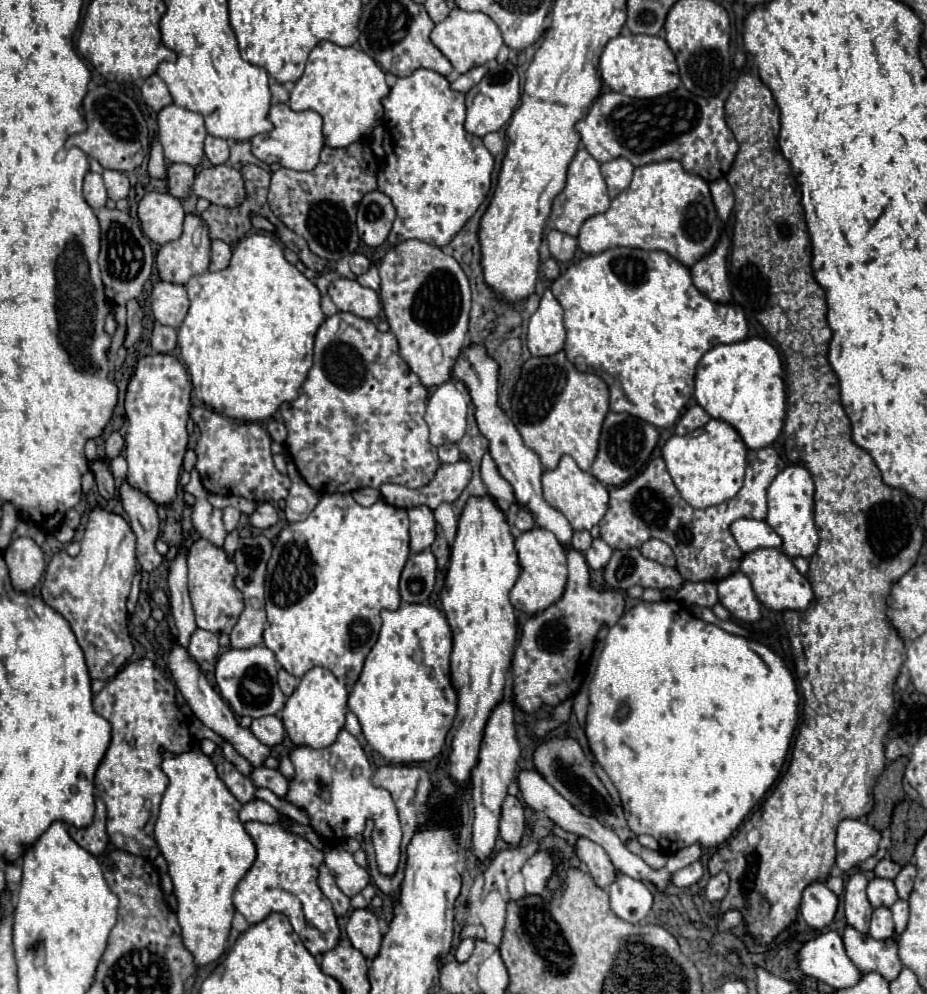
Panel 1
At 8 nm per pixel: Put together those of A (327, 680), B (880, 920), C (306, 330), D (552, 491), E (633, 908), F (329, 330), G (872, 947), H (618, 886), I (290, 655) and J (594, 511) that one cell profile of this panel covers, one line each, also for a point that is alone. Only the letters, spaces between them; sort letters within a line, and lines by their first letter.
A
B
C
D J
E H
F
G
I

